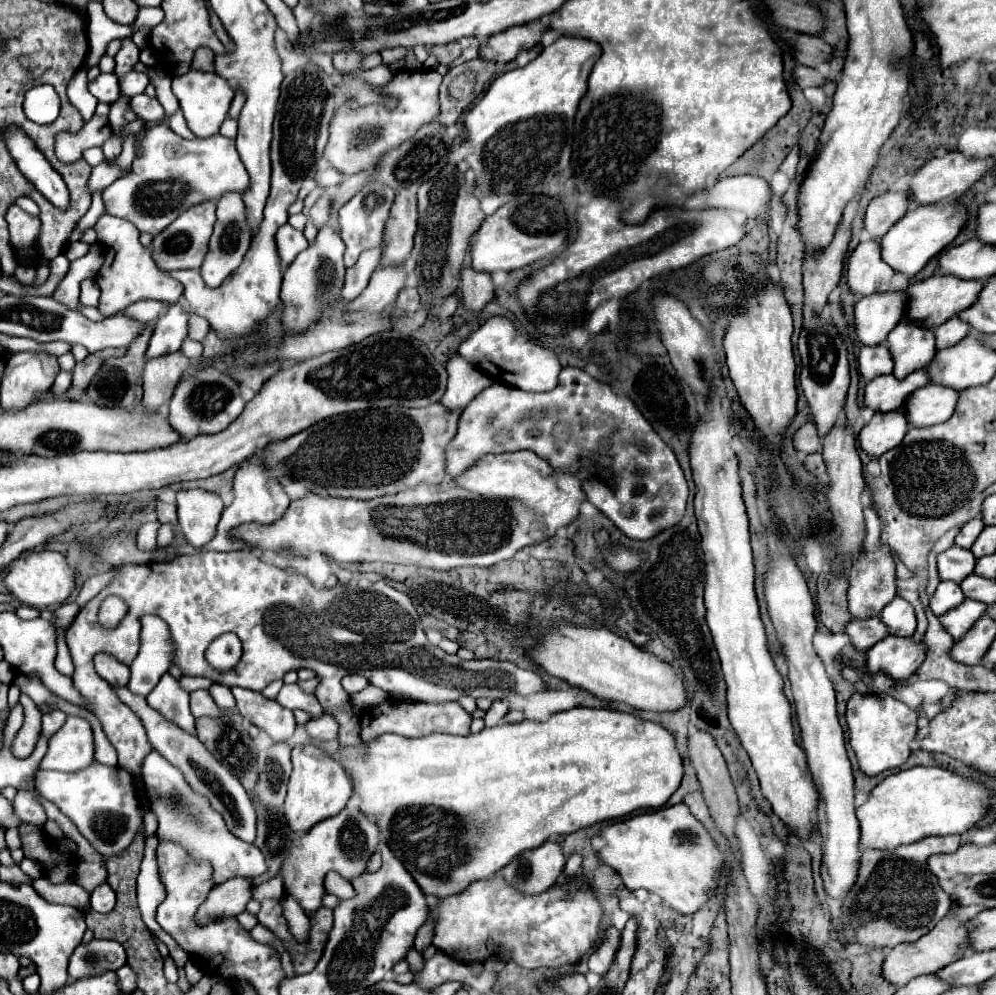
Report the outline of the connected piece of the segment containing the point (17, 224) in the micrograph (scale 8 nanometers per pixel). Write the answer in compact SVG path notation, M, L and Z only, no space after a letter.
M10 205L6 211L6 221L10 227L10 245L16 249L16 257L22 265L32 263L32 247L34 247L34 267L44 263L44 257L38 249L40 237L40 219L22 211L18 205Z

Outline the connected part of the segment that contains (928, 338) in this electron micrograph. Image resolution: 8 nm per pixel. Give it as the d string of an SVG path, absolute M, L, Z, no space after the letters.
M908 319L898 323L898 329L890 333L886 345L894 359L894 375L904 379L912 371L924 369L936 355L936 337L934 331L920 327Z

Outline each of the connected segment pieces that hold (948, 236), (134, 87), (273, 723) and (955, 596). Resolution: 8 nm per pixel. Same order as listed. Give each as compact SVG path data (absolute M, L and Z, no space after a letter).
M946 199L932 205L918 205L916 209L910 209L882 239L882 259L894 269L902 271L908 277L914 277L918 271L924 269L924 265L936 257L944 247L948 247L956 235L962 231L962 227L968 223L968 209L966 205Z
M130 71L128 75L124 75L124 77L122 77L120 87L122 87L122 91L124 91L128 97L134 97L134 95L142 93L142 91L146 89L146 85L148 85L148 83L150 83L148 75L138 73L138 71Z
M232 687L232 695L236 697L240 715L258 729L266 731L272 741L288 741L294 735L296 719L290 709L244 687Z
M942 581L938 585L938 589L934 591L932 599L930 599L930 609L936 617L942 617L944 613L948 613L950 609L956 609L962 601L964 601L964 593L960 589L958 583L954 581Z

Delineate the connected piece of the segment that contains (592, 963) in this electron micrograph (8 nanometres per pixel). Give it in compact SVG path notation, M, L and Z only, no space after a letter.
M610 927L610 929L604 933L604 937L600 939L600 943L596 945L596 949L592 951L590 959L588 959L590 971L602 977L602 975L612 967L618 947L620 947L620 933L618 933L614 927Z

